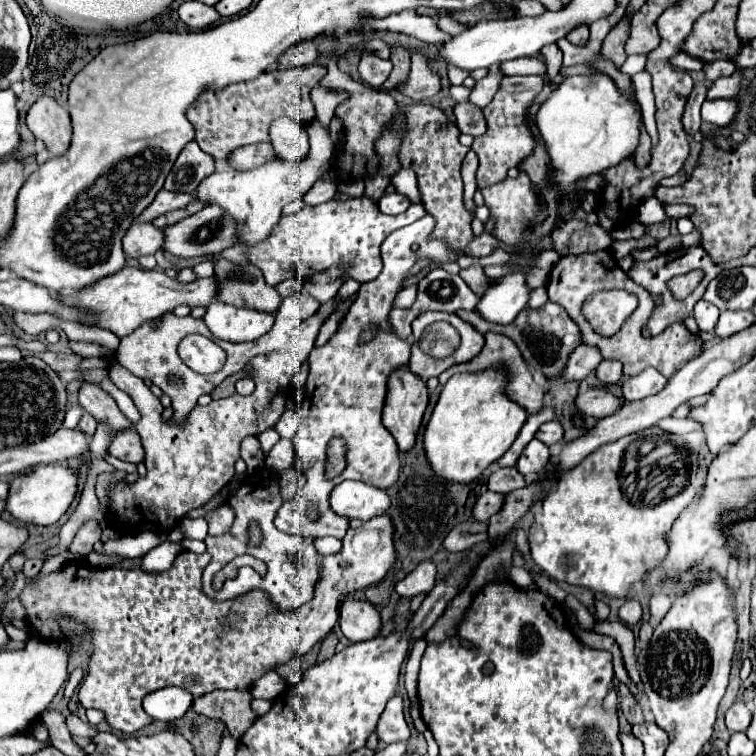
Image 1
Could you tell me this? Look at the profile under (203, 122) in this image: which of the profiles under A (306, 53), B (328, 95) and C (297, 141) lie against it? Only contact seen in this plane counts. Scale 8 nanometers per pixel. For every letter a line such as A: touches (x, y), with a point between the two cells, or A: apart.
A: touches (298, 66)
B: touches (311, 100)
C: touches (283, 116)

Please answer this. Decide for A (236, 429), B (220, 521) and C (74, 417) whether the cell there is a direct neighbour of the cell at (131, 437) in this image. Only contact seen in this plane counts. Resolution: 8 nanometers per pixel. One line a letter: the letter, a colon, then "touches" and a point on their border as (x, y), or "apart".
A: touches (141, 442)
B: apart
C: apart

